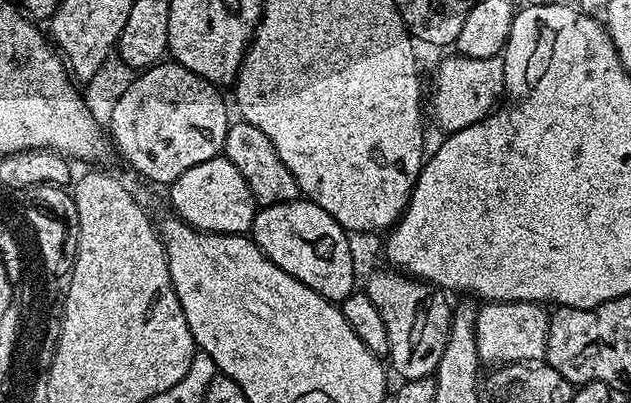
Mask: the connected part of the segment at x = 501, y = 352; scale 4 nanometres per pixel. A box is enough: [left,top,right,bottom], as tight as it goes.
[476,302,550,364]

